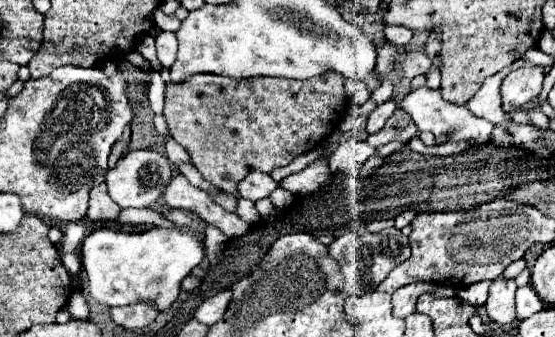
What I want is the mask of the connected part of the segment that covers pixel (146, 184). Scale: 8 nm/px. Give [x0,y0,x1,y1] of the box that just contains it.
[106,151,172,207]

